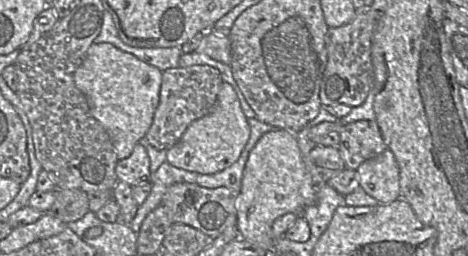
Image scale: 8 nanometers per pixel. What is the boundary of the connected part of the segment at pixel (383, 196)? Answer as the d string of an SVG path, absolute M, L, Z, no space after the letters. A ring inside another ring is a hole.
M386 149L357 168L360 187L379 204L400 198L400 171L394 154Z

